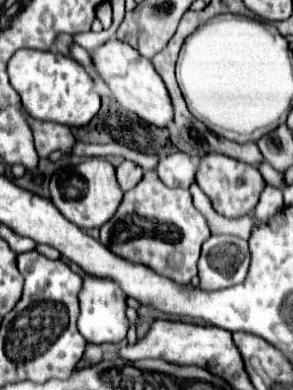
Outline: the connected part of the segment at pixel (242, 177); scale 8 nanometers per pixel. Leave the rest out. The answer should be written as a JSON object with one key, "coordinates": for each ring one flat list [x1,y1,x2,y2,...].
{"coordinates":[[199,154,197,156,195,180,197,180,199,188,211,198,213,208,227,218,249,214,249,210,255,208,255,204,259,200,259,194,265,186,265,180,261,178,259,168,237,162,237,160,233,160,229,156,223,156,223,154]]}

